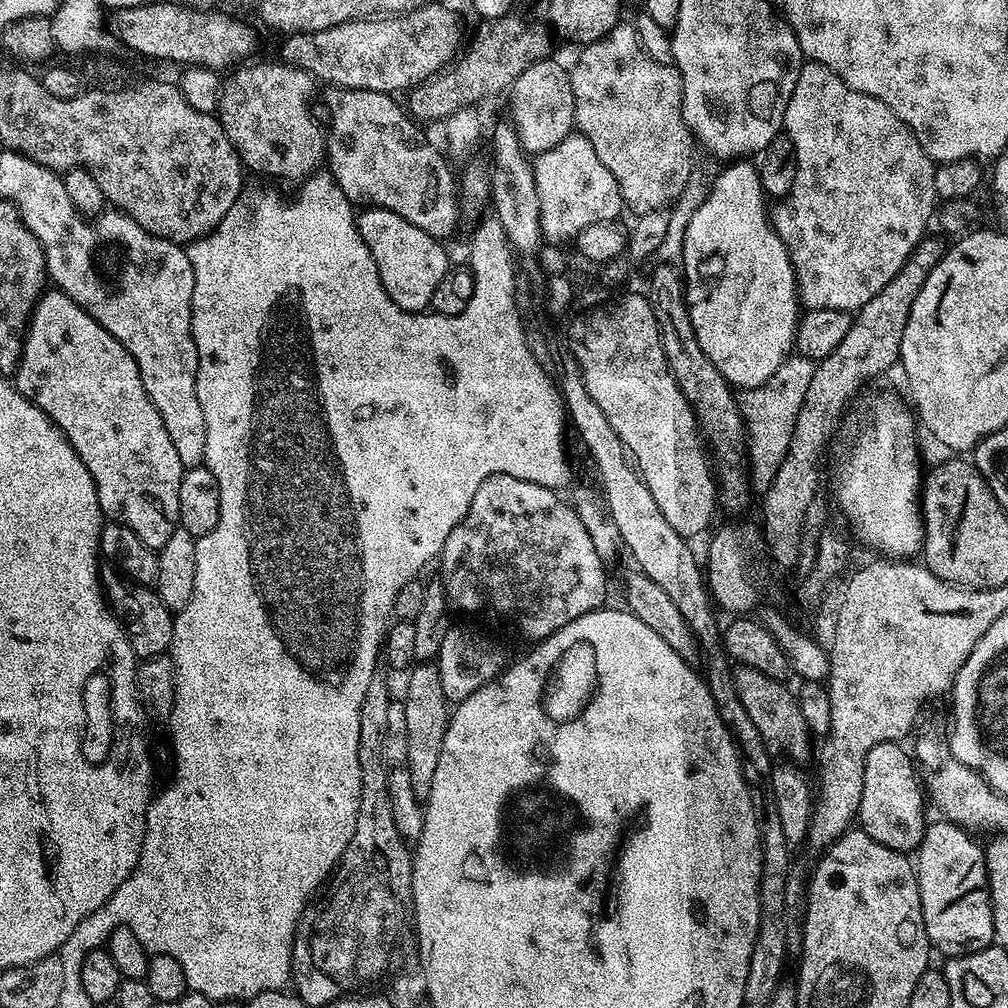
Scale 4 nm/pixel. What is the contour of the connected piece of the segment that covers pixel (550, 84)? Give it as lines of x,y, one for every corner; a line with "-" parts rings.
556,58
539,60
530,65
512,83
511,123
520,136
520,144
525,152
539,154
558,146
568,136
573,135
576,115
574,114
574,94
572,78
567,67
556,61

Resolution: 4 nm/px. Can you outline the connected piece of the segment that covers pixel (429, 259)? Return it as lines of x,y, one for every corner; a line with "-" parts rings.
369,207
361,211
357,215
356,225
378,266
386,294
390,294
390,298
394,298
394,302
402,306
402,310
425,311
431,305
438,282
442,282
450,267
445,245
426,234
426,230
418,230
418,226
406,222
406,218
385,208

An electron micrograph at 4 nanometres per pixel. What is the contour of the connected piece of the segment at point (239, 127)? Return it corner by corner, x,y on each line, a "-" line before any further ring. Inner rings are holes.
279,62
248,67
237,67
231,73
233,76
223,81
218,109
220,124
236,148
243,167
249,173
261,172
264,176
277,176
280,180
299,181
313,175
326,160
326,132
321,125
320,128
316,125
316,120
312,117
312,73

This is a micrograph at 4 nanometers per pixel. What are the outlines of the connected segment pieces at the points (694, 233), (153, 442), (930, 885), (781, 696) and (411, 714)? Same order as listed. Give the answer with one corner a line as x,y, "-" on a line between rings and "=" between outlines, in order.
744,158
725,163
723,167
717,171
716,181
712,184
710,194
706,194
706,202
702,202
702,206
698,206
698,210
694,210
694,218
690,218
690,222
686,226
680,260
682,261
684,298
688,302
690,322
694,326
698,346
702,346
702,354
706,354
706,358
710,358
710,362
714,362
714,366
718,366
718,374
722,374
722,378
726,378
733,389
743,390
762,386
788,359
796,343
796,325
800,322
802,305
800,293
796,290
796,271
790,262
790,256
782,238
778,238
778,234
772,228
769,205
764,205
766,197
762,190
759,167
=
45,291
28,322
20,365
14,373
14,387
60,427
78,458
86,462
86,470
90,470
90,478
94,478
98,490
100,511
105,517
130,529
147,548
158,550
166,546
166,538
174,534
180,522
178,486
186,470
182,462
178,462
174,442
170,442
170,434
166,434
162,423
162,414
158,414
146,394
146,386
142,386
138,366
122,342
114,339
65,292
=
943,818
937,819
937,824
929,823
924,830
924,837
920,839
919,848
914,852
914,867
916,870
916,881
918,882
918,890
920,891
920,901
922,902
922,914
924,915
924,932
928,935
929,945
933,949
936,948
940,952
945,952
945,957
951,958
954,956
965,956
971,952
977,952
983,948
989,947
993,943
994,937
994,922
992,921
992,895
988,889
988,871
984,862
984,848
981,845
976,845
971,840
969,833
961,828
959,824
952,823
951,820
=
737,667
734,675
738,698
742,698
746,714
750,714
754,726
758,726
758,734
764,737
769,749
785,752
789,756
785,757
796,766
804,766
811,756
813,759
814,737
806,726
806,718
802,718
802,710
798,710
793,689
753,668
=
420,662
407,673
402,703
406,710
406,758
408,780
420,798
427,797
430,782
434,782
434,769
442,754
442,738
446,738
446,726
450,715
450,702
442,690
442,674
436,662

